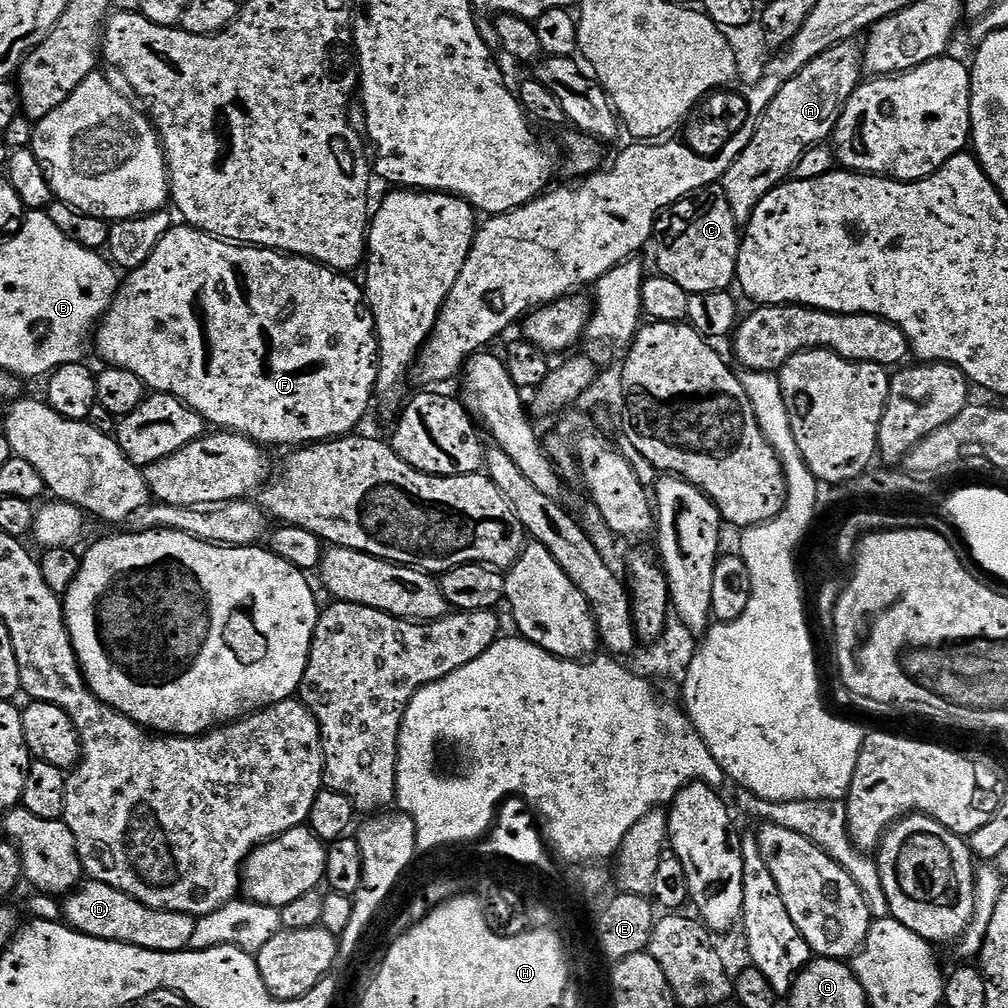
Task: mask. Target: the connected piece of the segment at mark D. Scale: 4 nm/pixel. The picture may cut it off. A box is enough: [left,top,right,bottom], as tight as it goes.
[62,879,197,952]

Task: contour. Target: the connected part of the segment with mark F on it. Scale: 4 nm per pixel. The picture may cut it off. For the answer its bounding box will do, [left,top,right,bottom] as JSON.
[94,226,378,446]

